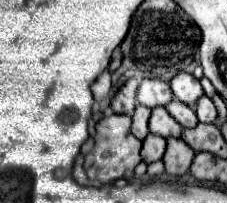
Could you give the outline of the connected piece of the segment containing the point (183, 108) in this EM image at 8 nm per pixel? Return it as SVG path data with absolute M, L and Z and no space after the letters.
M174 98L170 104L166 104L166 108L168 108L168 112L172 112L174 120L180 122L184 128L194 128L198 124L198 118L196 118L194 110L190 106L186 106L184 102Z

